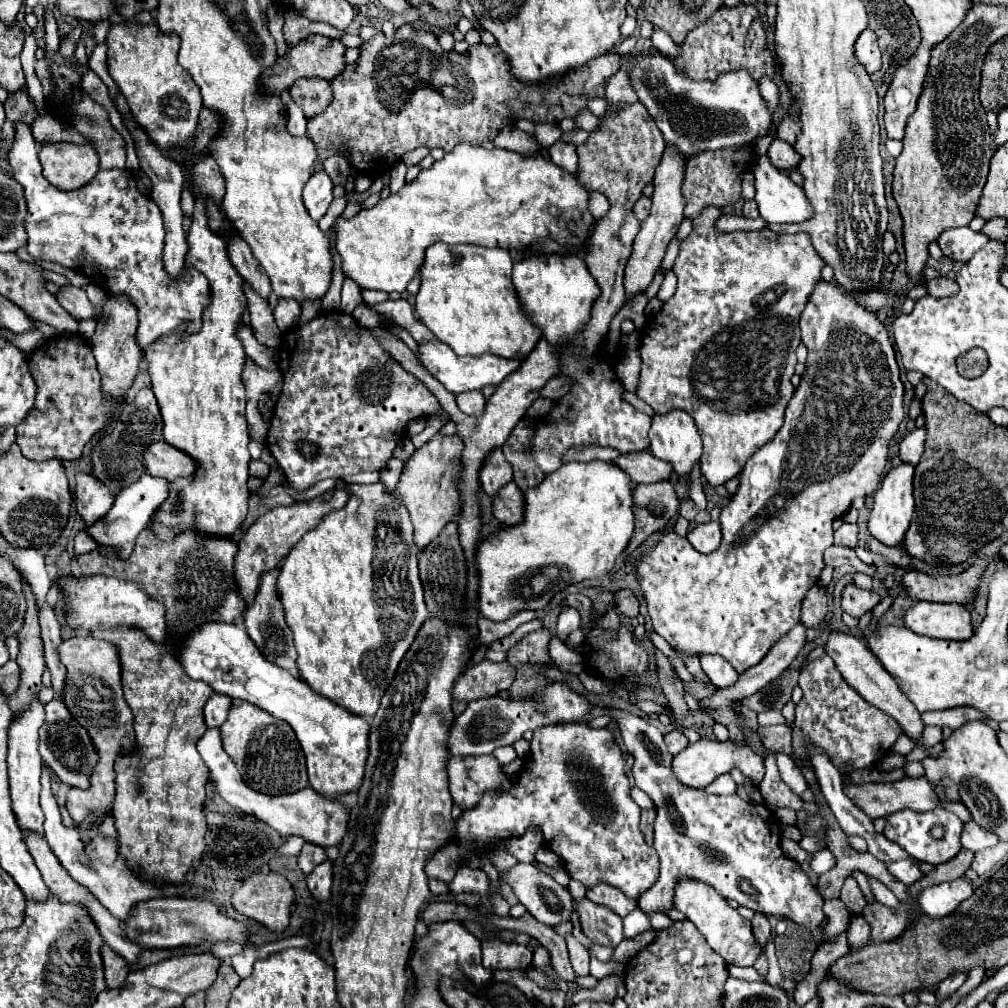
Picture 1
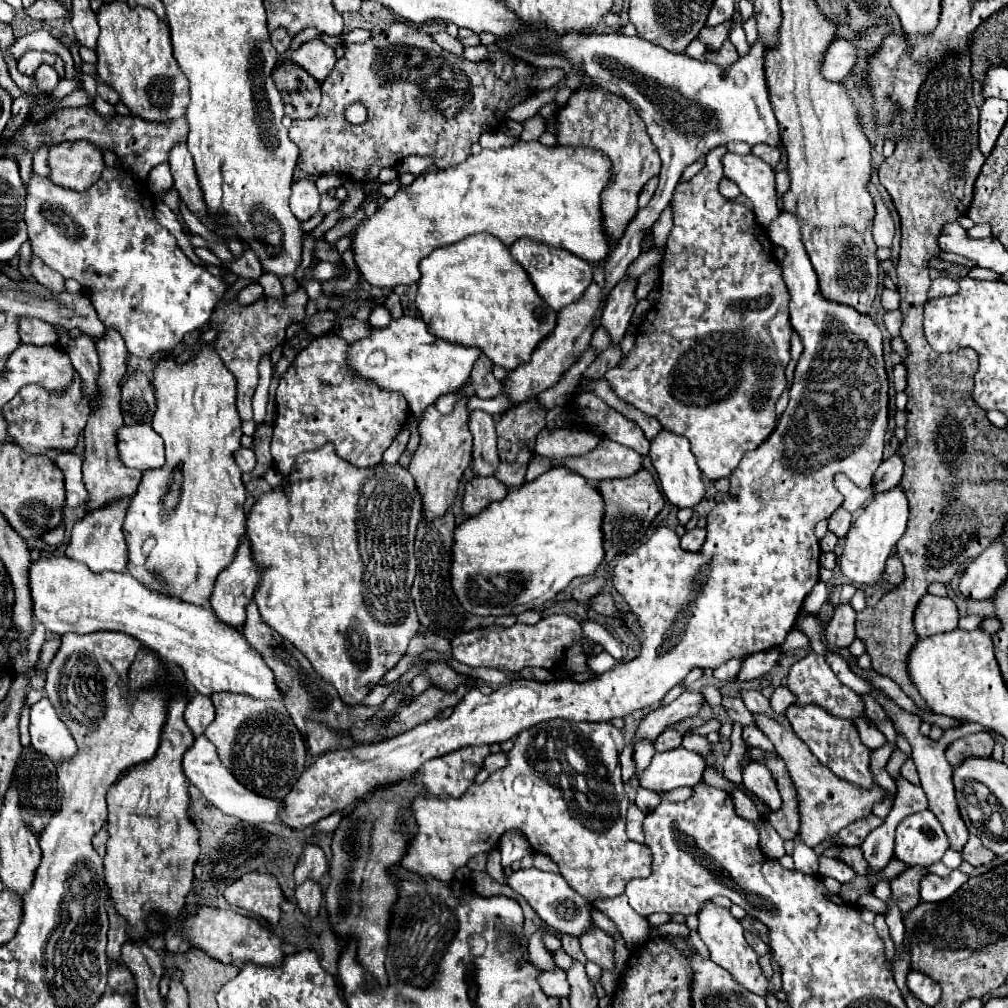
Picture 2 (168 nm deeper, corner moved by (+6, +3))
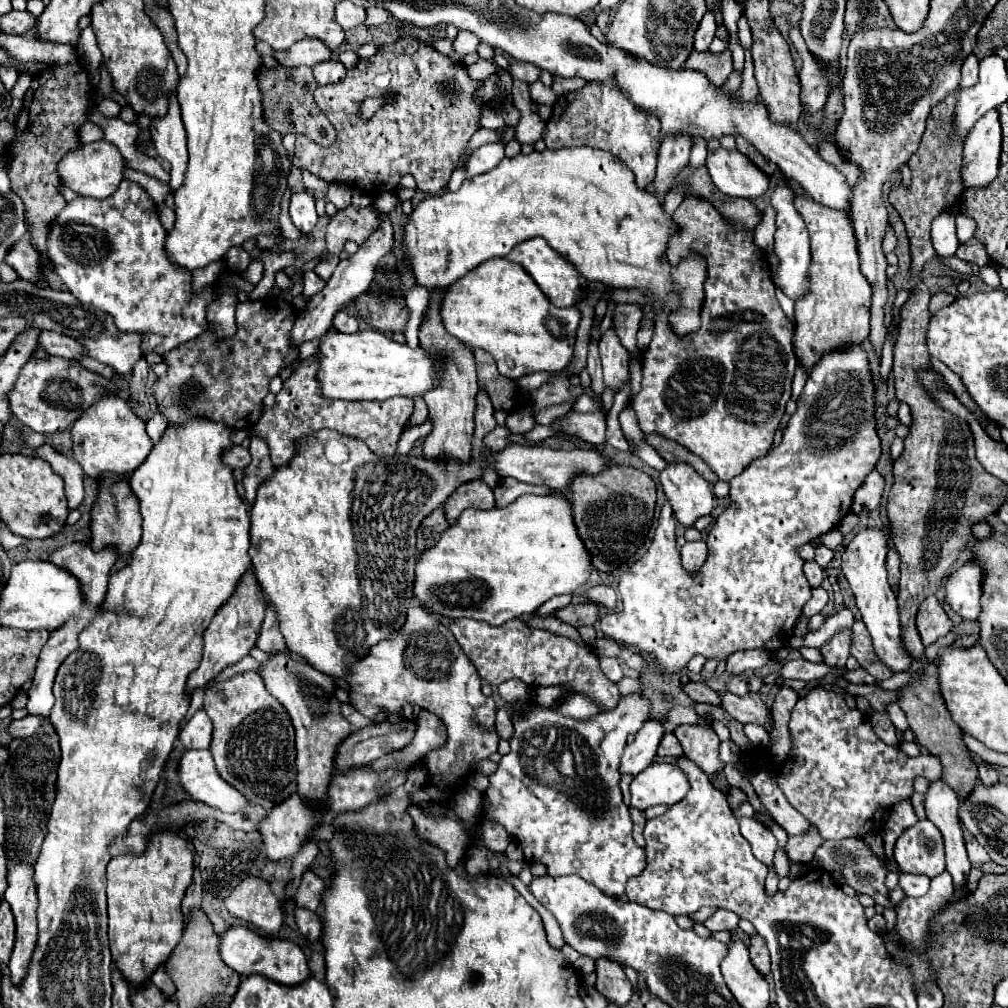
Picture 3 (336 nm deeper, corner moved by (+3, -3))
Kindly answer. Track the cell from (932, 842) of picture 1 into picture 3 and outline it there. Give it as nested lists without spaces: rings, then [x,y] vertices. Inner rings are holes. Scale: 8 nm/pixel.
[[[928,819],[908,827],[894,845],[894,859],[904,873],[936,877],[946,869],[944,841]]]

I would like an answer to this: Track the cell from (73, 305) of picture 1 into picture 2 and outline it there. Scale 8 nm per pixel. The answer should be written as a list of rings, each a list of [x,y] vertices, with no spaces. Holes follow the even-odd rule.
[[[35,255],[29,259],[29,269],[31,269],[31,275],[43,285],[43,287],[47,287],[49,291],[65,291],[65,287],[63,287],[63,277],[57,273],[57,271],[51,271],[47,265],[43,265],[41,263],[41,259],[37,259]]]

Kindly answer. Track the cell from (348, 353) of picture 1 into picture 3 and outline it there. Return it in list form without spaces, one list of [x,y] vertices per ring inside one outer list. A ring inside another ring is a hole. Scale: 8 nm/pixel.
[[[316,355],[304,359],[300,367],[284,381],[282,391],[276,395],[276,405],[272,409],[264,409],[262,417],[252,427],[254,435],[260,435],[268,441],[272,463],[276,467],[286,465],[294,455],[296,443],[320,429],[334,429],[346,437],[360,439],[378,457],[394,455],[396,441],[412,415],[414,401],[406,397],[392,397],[386,401],[328,399],[322,395],[322,387],[318,383],[318,371],[320,371],[320,363]]]

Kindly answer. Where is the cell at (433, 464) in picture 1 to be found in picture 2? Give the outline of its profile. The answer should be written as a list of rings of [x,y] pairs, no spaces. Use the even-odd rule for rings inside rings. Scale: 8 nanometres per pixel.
[[[459,397],[455,409],[449,415],[441,415],[435,405],[427,407],[419,423],[421,443],[409,463],[409,471],[417,481],[417,489],[423,497],[423,517],[441,517],[457,495],[457,487],[463,471],[471,465],[471,431],[469,431],[467,397]]]

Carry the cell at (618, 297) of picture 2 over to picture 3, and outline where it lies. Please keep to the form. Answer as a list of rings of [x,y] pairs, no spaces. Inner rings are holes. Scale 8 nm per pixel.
[[[610,327],[600,339],[600,357],[604,367],[604,385],[612,389],[620,389],[620,385],[628,379],[628,351],[620,343],[616,329]]]

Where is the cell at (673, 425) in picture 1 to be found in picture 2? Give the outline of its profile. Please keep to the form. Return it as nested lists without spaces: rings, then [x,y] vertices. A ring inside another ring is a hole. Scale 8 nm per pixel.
[[[661,431],[653,441],[651,441],[651,451],[649,451],[649,457],[653,461],[653,467],[657,471],[657,477],[659,477],[659,483],[661,483],[661,489],[665,493],[665,497],[679,509],[685,509],[685,507],[695,507],[703,501],[705,497],[705,481],[703,481],[703,475],[695,463],[695,457],[689,449],[689,441],[681,435],[675,435],[671,431]]]

